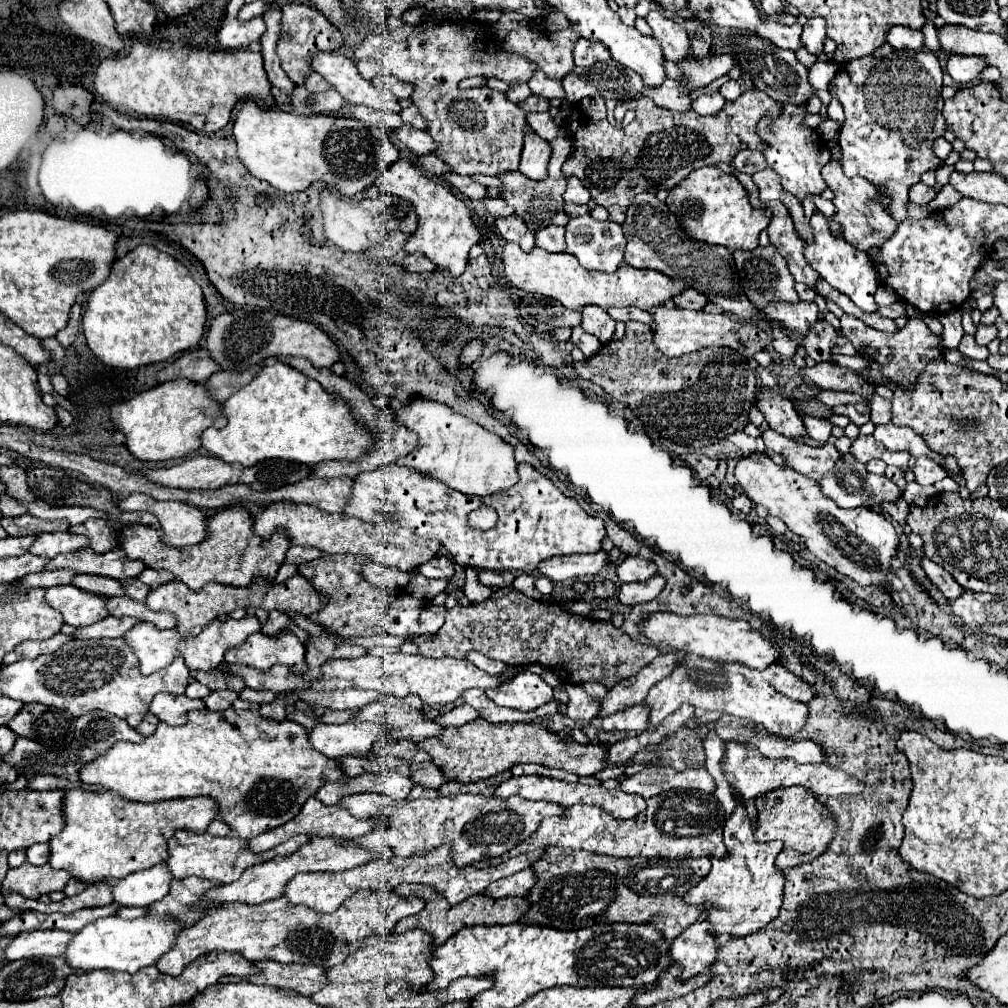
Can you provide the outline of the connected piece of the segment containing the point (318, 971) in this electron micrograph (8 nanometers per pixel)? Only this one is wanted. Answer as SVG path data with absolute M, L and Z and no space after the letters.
M259 961L257 967L261 967L261 975L265 977L267 985L293 989L301 995L317 993L329 983L325 977L325 969L319 965L281 965L275 961Z

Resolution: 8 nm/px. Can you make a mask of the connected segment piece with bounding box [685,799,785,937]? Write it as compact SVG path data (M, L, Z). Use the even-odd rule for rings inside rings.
M737 799L737 807L733 815L725 823L725 845L729 855L723 858L710 858L711 871L703 877L687 895L685 903L699 905L699 903L717 903L713 909L705 911L707 919L713 925L715 935L733 933L737 937L751 935L763 929L767 923L777 919L781 903L783 903L783 887L785 877L783 871L775 865L777 855L783 851L781 841L773 843L759 843L753 835L751 821L745 813L745 803Z

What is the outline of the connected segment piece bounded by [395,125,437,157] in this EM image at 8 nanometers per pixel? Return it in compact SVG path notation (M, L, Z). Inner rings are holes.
M403 125L401 129L397 129L397 131L395 131L395 137L397 137L405 147L409 147L411 151L415 151L419 157L437 151L437 143L433 141L433 137L431 137L427 131L413 129L411 125Z

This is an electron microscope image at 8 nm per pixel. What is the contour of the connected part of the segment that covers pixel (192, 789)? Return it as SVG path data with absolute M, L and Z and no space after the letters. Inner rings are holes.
M235 709L193 711L189 713L187 725L181 727L171 727L161 721L157 731L145 737L141 743L121 741L113 745L107 753L85 765L79 771L79 777L87 785L101 785L103 789L117 791L129 801L141 803L193 795L213 797L219 801L219 817L225 819L229 827L243 839L261 835L293 819L301 811L303 803L313 797L323 783L349 781L337 759L329 759L309 745L309 735L303 725L291 719L271 721L261 717L257 711L245 711L245 715L239 715Z

